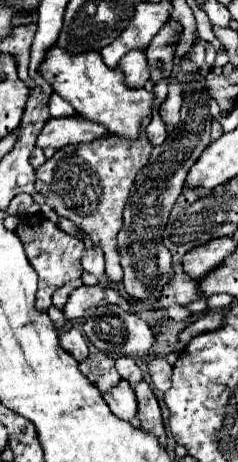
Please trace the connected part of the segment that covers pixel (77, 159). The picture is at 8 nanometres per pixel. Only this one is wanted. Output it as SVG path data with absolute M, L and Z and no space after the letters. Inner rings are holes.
M140 132L136 140L124 140L120 136L104 136L86 144L70 144L60 148L50 160L36 170L36 188L46 196L46 204L84 230L90 240L104 250L106 276L112 288L120 282L122 266L116 252L116 234L122 226L122 212L140 168L146 166L152 152L152 144L146 132Z

